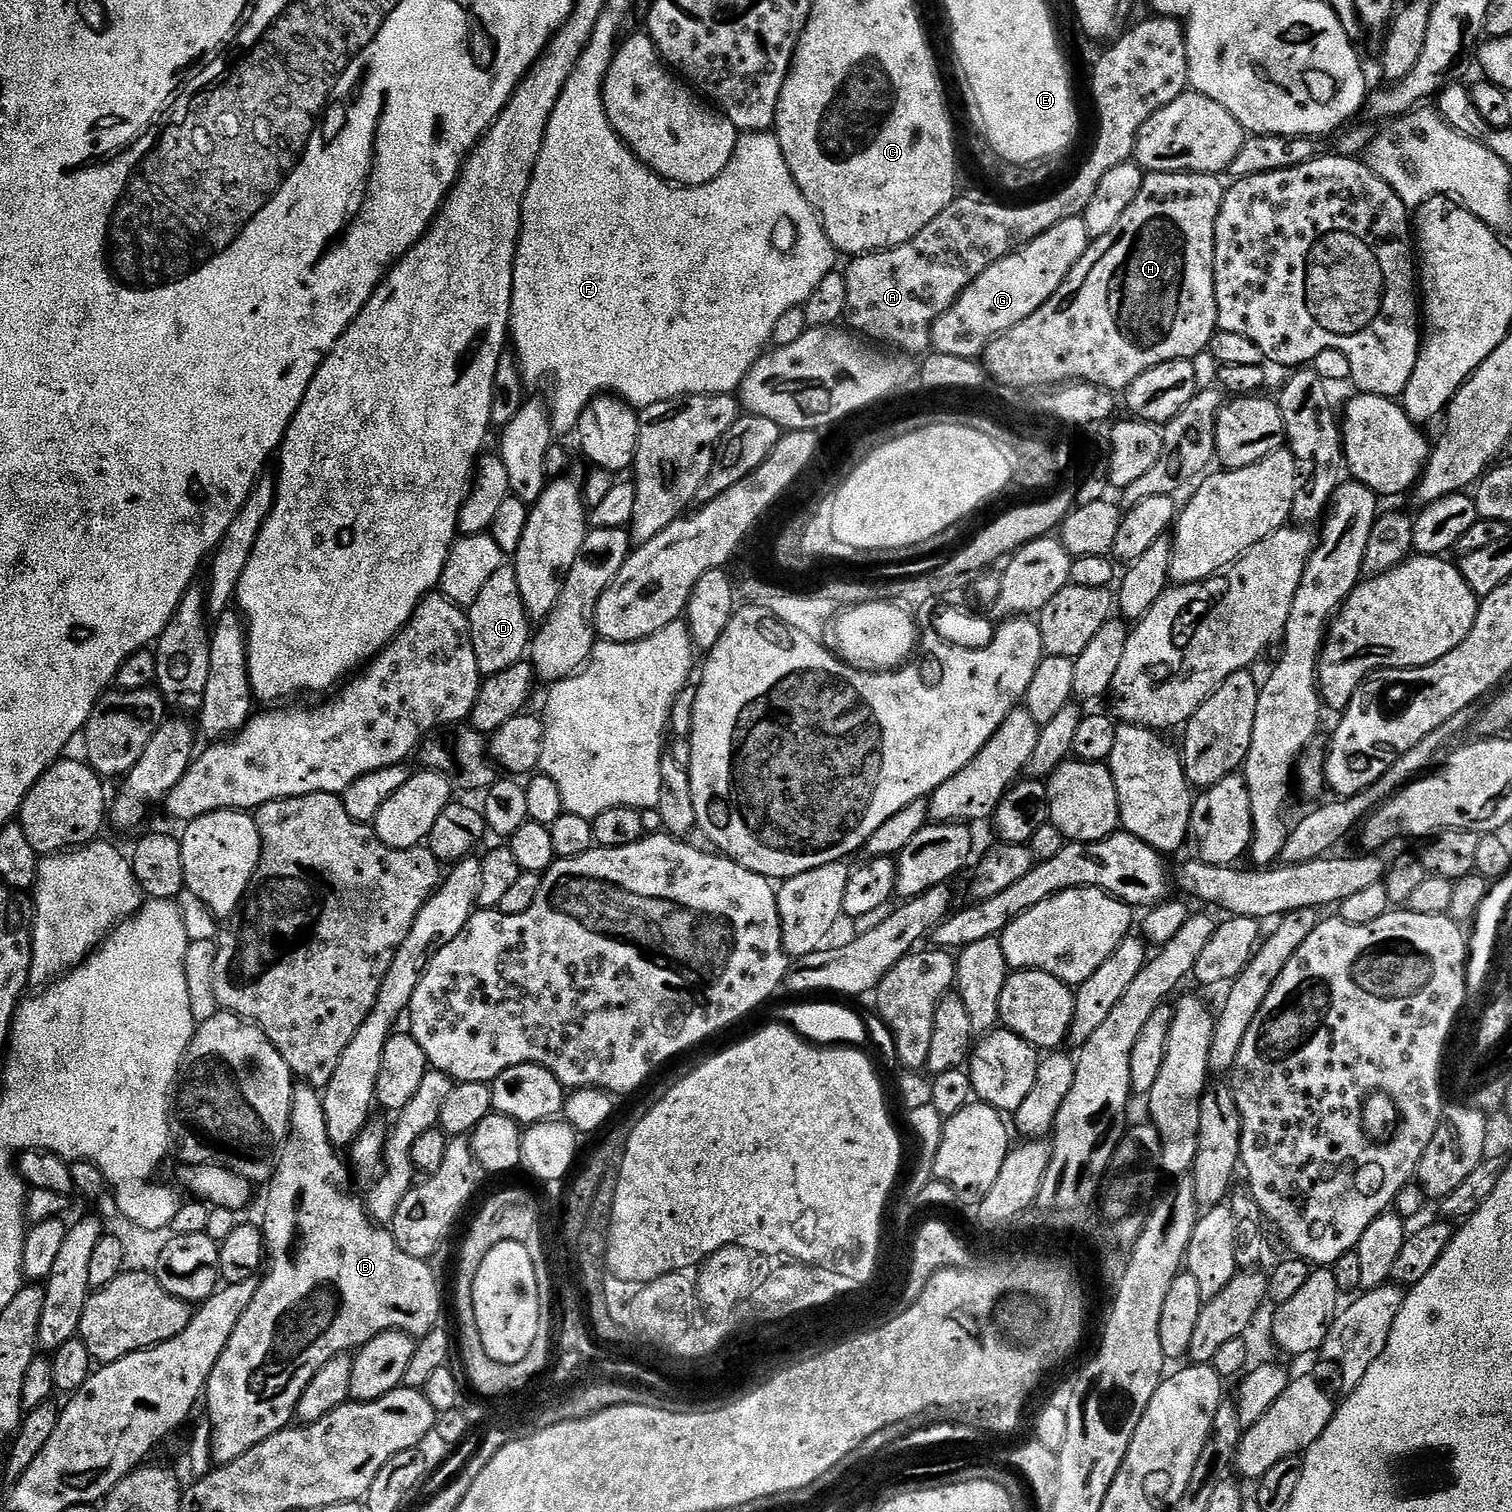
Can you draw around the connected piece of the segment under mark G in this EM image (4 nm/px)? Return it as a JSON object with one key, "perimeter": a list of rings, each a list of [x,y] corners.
{"perimeter":[[[1075,216],[1066,218],[1066,222],[1058,222],[1058,226],[1050,226],[1046,234],[1038,234],[1038,238],[1017,252],[994,262],[994,266],[978,274],[978,278],[962,290],[954,306],[934,322],[932,348],[942,354],[954,354],[954,358],[976,360],[995,336],[1001,336],[1006,330],[1018,326],[1018,322],[1030,318],[1034,310],[1055,294],[1082,254],[1086,254],[1089,243],[1083,216]]]}

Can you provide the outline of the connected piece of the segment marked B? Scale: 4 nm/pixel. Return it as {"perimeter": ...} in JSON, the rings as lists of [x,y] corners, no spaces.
{"perimeter":[[[303,1082],[297,1083],[292,1089],[288,1141],[282,1150],[282,1158],[278,1162],[271,1180],[266,1185],[268,1205],[264,1208],[262,1231],[264,1243],[270,1253],[270,1267],[263,1273],[258,1290],[254,1294],[254,1302],[250,1302],[250,1306],[246,1306],[246,1314],[242,1314],[242,1318],[238,1318],[238,1326],[234,1326],[234,1334],[230,1334],[230,1342],[226,1346],[226,1350],[222,1350],[222,1358],[218,1358],[218,1362],[208,1379],[206,1404],[208,1400],[209,1421],[207,1420],[207,1423],[211,1425],[212,1429],[211,1459],[216,1460],[217,1465],[233,1464],[235,1460],[242,1458],[242,1454],[246,1454],[246,1450],[266,1442],[266,1438],[270,1438],[289,1427],[293,1423],[296,1407],[306,1390],[306,1386],[310,1386],[314,1374],[318,1374],[318,1370],[322,1370],[322,1366],[326,1366],[326,1362],[330,1362],[335,1356],[358,1350],[366,1342],[370,1342],[383,1332],[404,1332],[407,1336],[419,1338],[441,1323],[440,1284],[436,1281],[435,1274],[432,1273],[431,1263],[403,1252],[396,1245],[396,1239],[393,1238],[391,1231],[387,1227],[377,1224],[369,1216],[367,1207],[361,1201],[359,1204],[350,1193],[343,1192],[336,1185],[336,1175],[340,1172],[340,1156],[341,1153],[330,1142],[330,1130],[326,1130],[326,1110],[321,1089]]]}

